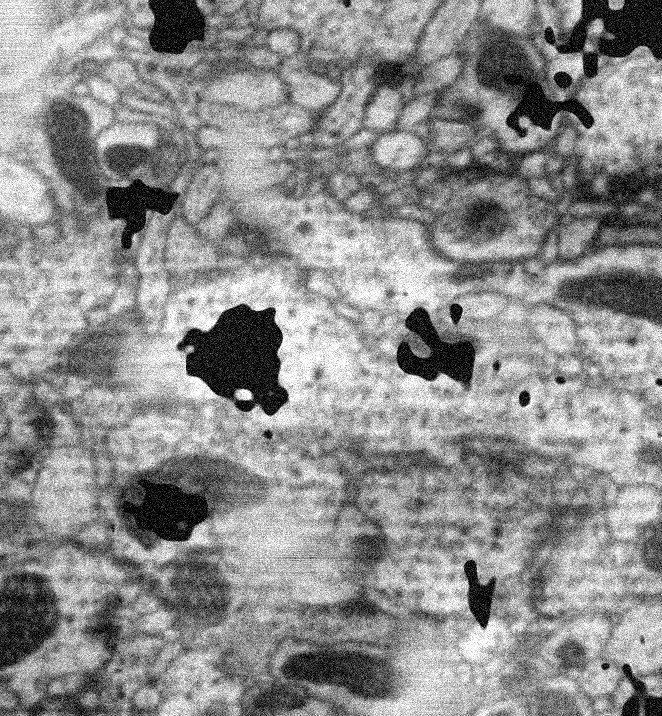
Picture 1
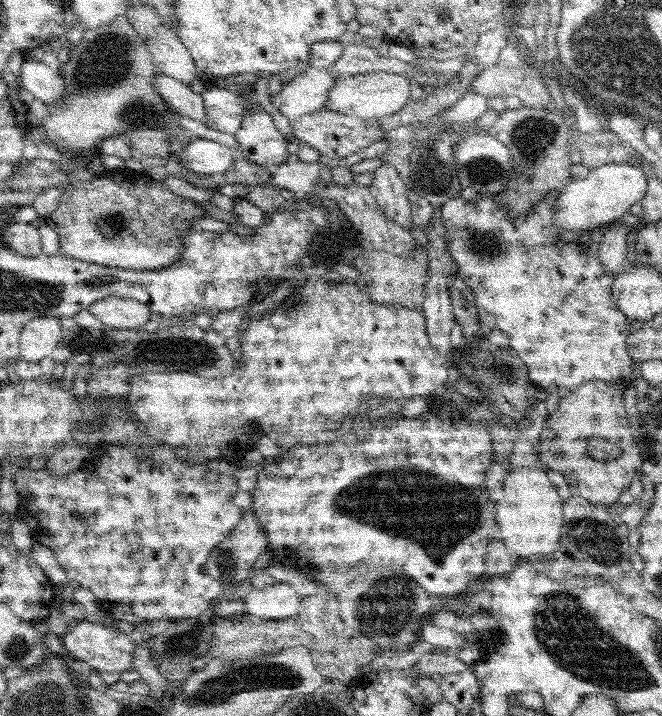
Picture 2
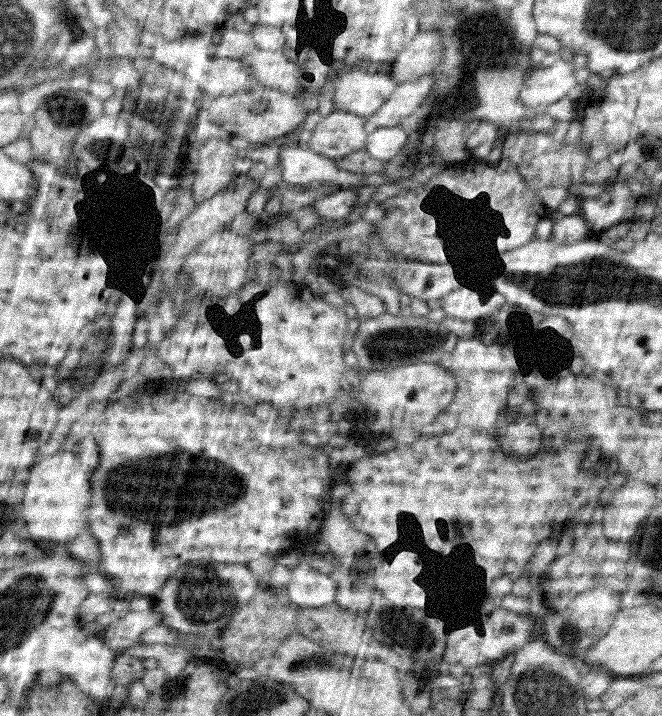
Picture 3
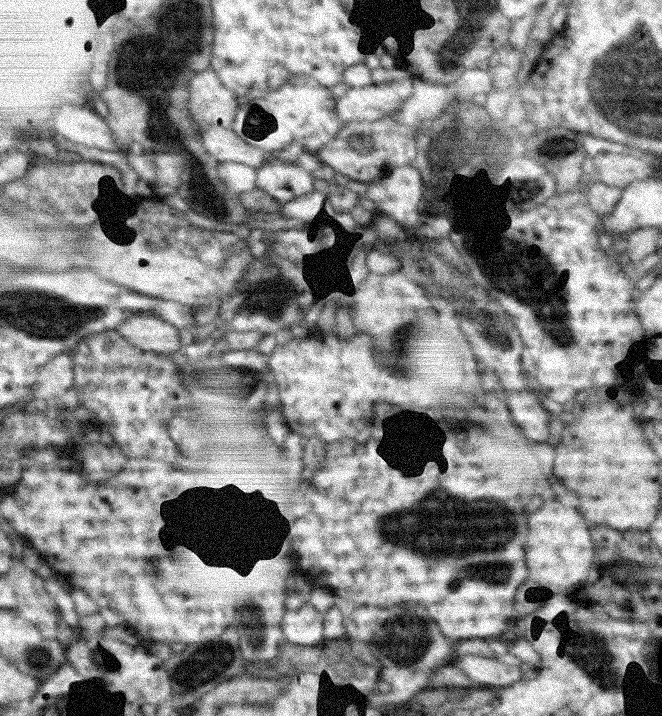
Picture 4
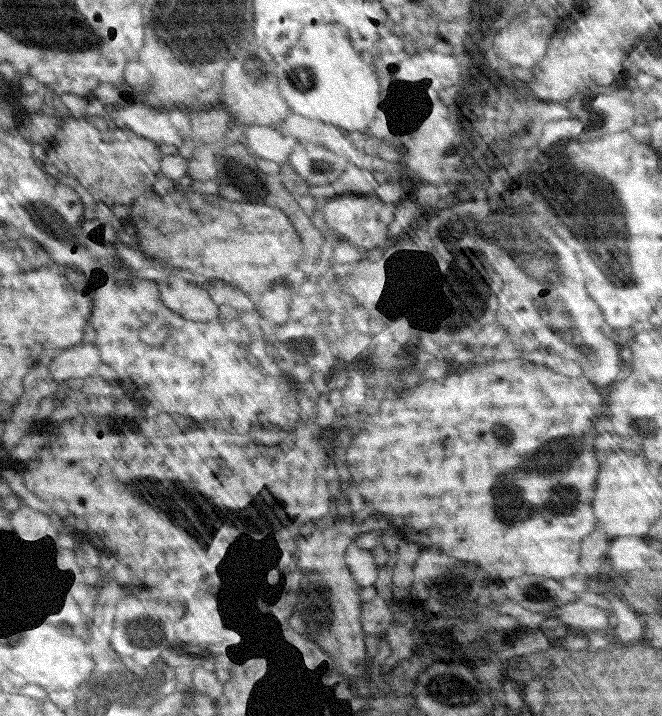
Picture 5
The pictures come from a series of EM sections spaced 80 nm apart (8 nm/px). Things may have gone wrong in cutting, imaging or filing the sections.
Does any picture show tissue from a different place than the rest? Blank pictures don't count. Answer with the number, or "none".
none

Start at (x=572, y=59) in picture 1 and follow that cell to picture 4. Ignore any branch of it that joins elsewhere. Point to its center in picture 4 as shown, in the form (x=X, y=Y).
(x=83, y=125)

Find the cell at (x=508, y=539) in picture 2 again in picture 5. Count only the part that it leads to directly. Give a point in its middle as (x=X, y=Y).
(x=628, y=498)

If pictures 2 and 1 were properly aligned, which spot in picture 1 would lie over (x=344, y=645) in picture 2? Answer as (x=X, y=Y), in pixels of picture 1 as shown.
(x=243, y=632)

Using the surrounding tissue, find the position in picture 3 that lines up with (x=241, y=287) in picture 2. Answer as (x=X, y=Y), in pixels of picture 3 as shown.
(x=355, y=276)

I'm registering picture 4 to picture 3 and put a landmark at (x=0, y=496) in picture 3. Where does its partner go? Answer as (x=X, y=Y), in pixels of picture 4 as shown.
(x=612, y=542)

